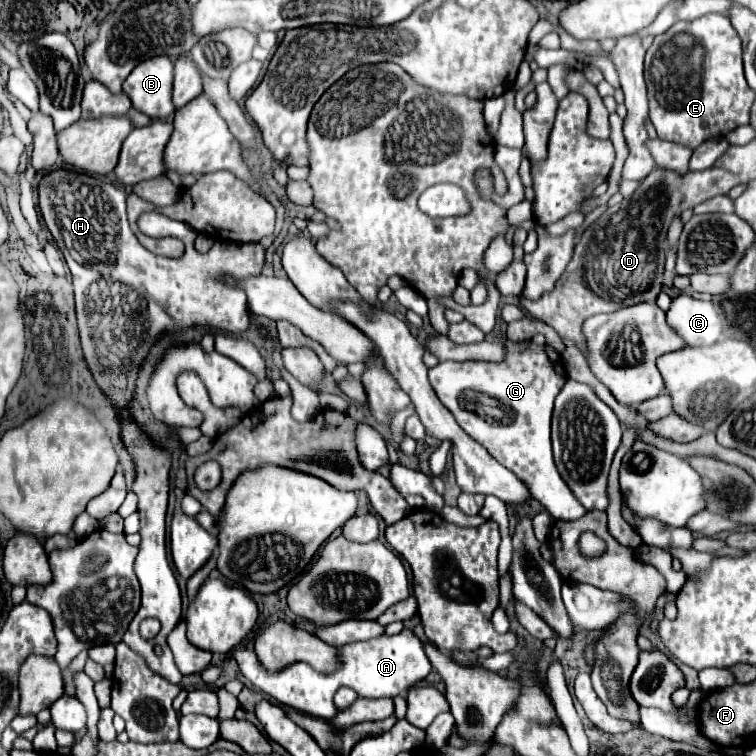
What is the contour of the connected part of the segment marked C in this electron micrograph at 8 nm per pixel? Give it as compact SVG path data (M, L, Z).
M684 293L672 299L666 321L674 331L678 331L688 347L708 347L726 339L720 313L714 309L714 305Z

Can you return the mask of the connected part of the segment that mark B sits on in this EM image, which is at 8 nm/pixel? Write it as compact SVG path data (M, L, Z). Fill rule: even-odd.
M154 57L142 61L124 81L124 93L130 97L132 107L146 113L152 119L168 119L176 107L172 103L172 83L174 83L174 63L168 57Z

